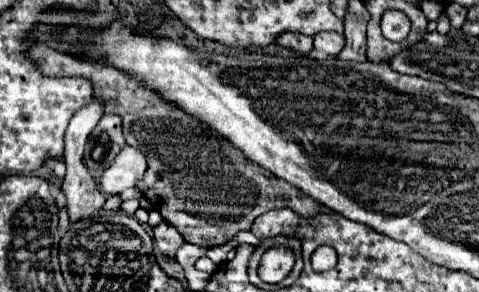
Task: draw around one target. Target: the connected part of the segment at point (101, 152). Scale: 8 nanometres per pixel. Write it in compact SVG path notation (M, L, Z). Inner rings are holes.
M105 114L87 140L83 162L89 170L105 170L123 146L125 138L121 134L119 116Z

